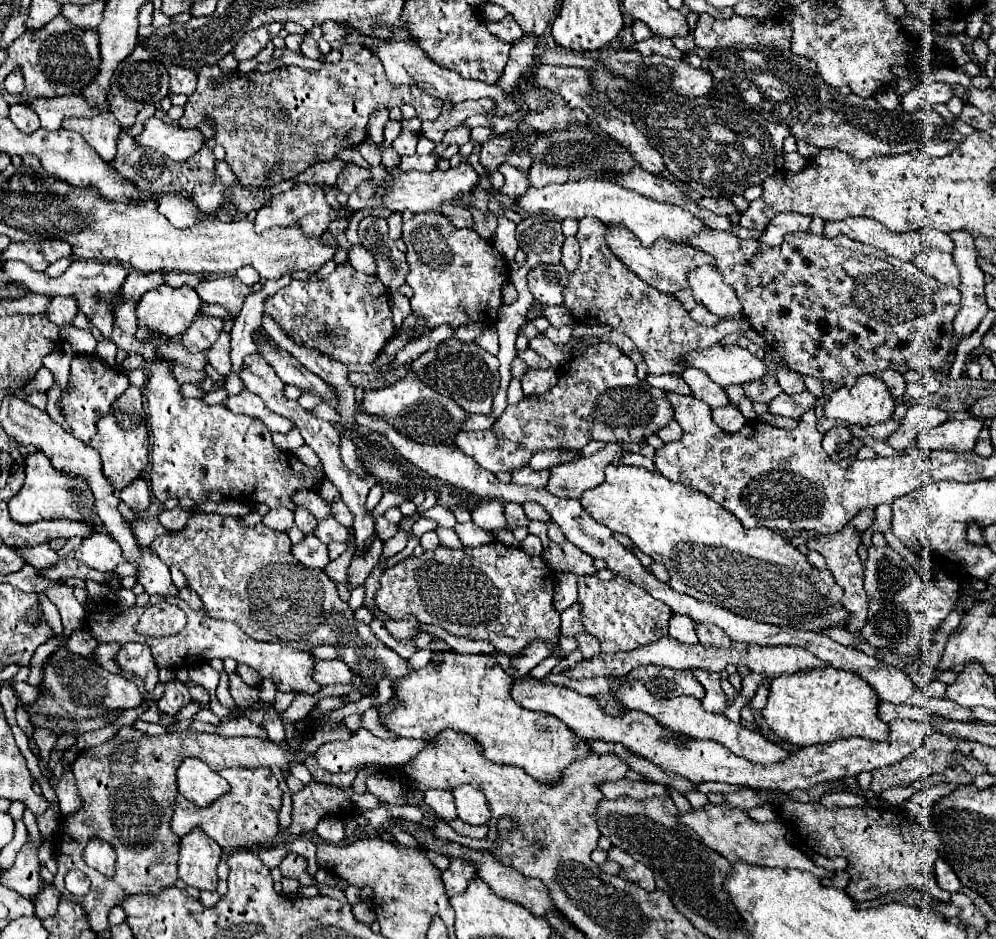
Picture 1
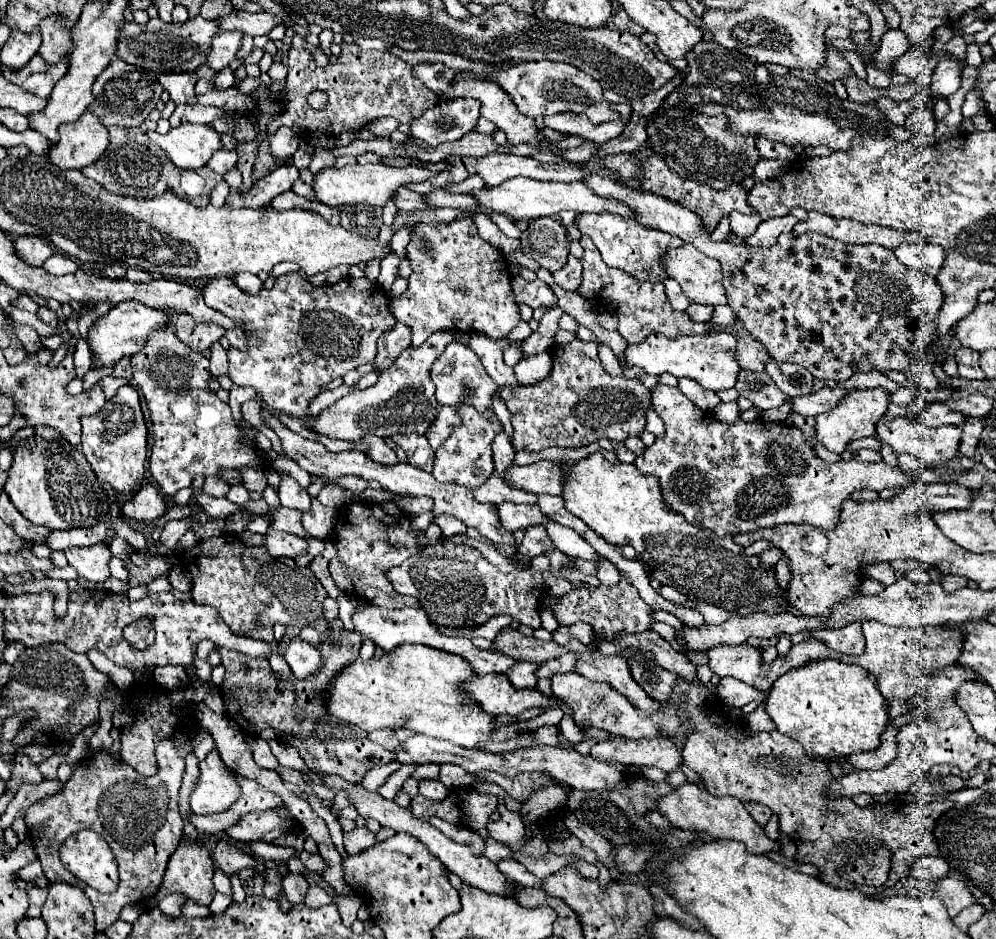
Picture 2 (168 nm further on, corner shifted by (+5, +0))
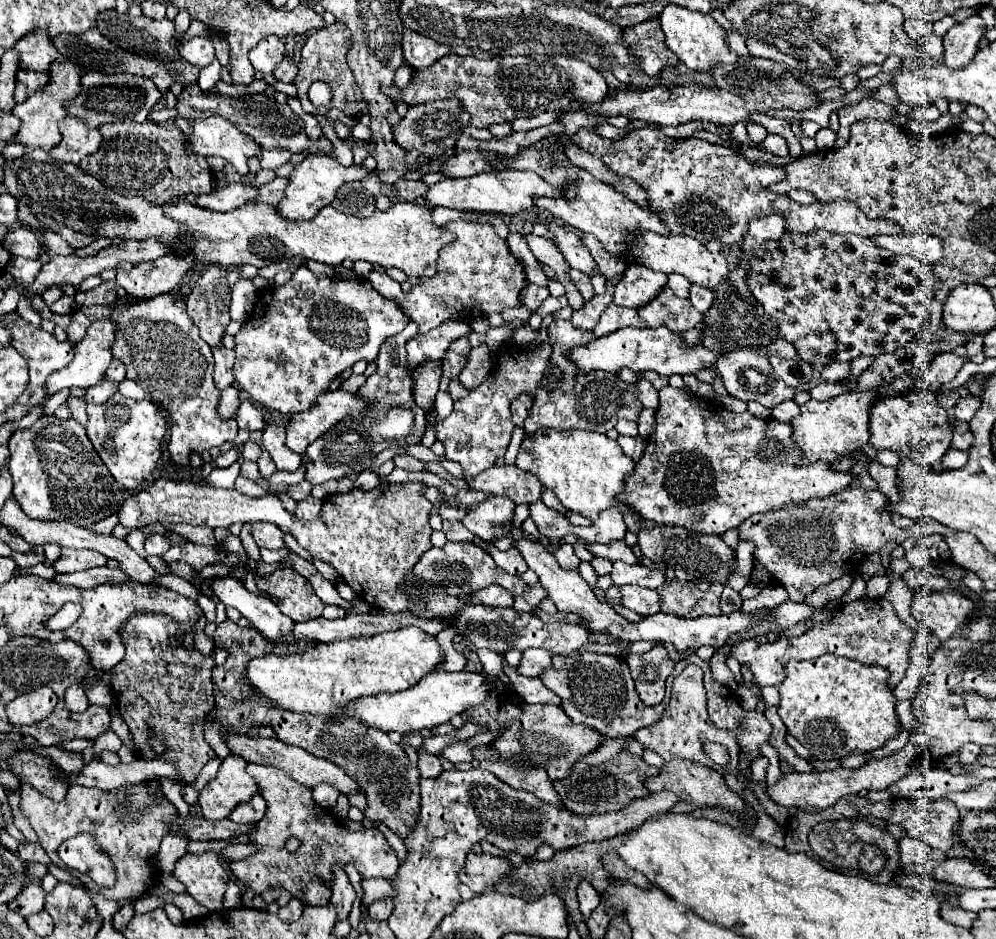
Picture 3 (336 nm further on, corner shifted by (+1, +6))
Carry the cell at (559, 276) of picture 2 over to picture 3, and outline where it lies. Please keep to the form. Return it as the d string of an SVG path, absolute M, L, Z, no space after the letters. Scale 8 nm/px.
M571 270L571 280L577 286L577 290L581 292L581 296L585 298L585 302L595 296L593 294L593 286L591 286L591 278L587 274L581 274L579 270Z

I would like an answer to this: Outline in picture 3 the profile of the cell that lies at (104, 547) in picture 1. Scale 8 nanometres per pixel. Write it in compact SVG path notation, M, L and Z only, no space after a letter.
M61 548L59 560L53 562L53 570L57 574L65 572L79 572L89 570L95 566L105 566L107 558L103 554L97 554L95 550L75 550L75 548Z

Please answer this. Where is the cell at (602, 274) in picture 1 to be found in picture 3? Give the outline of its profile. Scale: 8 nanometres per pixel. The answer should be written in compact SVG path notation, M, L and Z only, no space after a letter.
M667 286L655 300L639 308L639 316L645 320L647 326L651 328L667 326L671 332L683 332L695 328L703 320L703 314L697 312L689 300L677 298Z

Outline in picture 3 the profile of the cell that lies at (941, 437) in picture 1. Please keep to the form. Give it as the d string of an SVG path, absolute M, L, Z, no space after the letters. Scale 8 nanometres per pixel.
M911 390L897 396L881 396L869 408L869 444L875 450L895 450L921 466L935 466L951 446L951 426L947 412L937 406L933 392Z

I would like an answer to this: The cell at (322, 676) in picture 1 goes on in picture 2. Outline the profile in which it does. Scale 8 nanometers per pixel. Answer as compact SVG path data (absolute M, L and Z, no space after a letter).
M295 638L285 652L285 660L291 666L295 678L307 680L309 676L317 676L317 672L323 668L323 658L317 648L309 646L307 642Z

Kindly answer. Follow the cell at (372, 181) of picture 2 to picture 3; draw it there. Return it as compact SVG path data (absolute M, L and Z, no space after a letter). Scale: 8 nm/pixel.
M307 156L301 164L297 164L293 168L293 172L289 174L289 182L285 186L285 194L281 198L281 202L275 206L275 210L289 220L309 220L313 216L317 216L317 212L325 206L329 206L335 198L335 192L339 186L343 186L345 182L353 182L353 180L361 180L369 174L377 174L375 170L365 170L363 166L341 166L333 156Z

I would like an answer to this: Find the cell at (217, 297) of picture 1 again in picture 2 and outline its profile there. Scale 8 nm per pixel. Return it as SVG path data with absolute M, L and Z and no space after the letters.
M298 272L279 276L271 290L263 288L257 296L245 294L231 278L211 278L203 288L205 304L213 310L233 316L233 320L245 320L249 328L259 332L257 342L249 342L249 352L231 348L229 354L229 378L239 386L253 386L271 412L283 412L291 416L309 416L307 404L321 392L321 386L333 378L345 376L361 364L369 364L377 354L377 338L387 332L397 320L389 312L387 294L383 294L377 282L363 278L345 278L333 286L311 286Z

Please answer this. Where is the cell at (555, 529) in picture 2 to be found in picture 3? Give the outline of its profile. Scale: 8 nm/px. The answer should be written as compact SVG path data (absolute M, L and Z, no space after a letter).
M613 540L609 544L587 544L589 550L595 554L595 556L601 556L601 558L607 558L611 562L615 560L623 560L627 564L635 564L637 562L637 556L633 554L633 550L625 544L625 540Z

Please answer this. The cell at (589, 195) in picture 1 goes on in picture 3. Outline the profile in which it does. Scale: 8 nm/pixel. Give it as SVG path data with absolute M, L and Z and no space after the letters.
M493 170L493 172L481 172L469 178L457 178L457 180L441 180L433 186L429 186L427 194L423 196L427 204L431 206L443 206L443 208L455 208L455 210L473 210L473 212L495 212L503 216L513 216L523 210L529 210L529 206L535 208L533 196L561 196L559 190L555 190L551 184L547 184L541 176L533 172L519 172L519 170Z

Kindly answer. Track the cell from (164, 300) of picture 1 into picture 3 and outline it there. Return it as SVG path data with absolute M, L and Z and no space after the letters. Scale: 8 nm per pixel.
M97 320L97 322L93 322L89 328L87 328L87 334L85 334L85 338L81 340L81 342L77 342L77 344L73 344L73 360L65 366L65 368L61 368L61 370L57 370L57 372L53 372L49 378L47 378L47 382L45 382L45 394L49 396L49 394L57 394L57 392L61 392L61 390L65 390L65 388L89 388L89 386L93 386L93 384L99 384L103 378L105 378L105 370L107 370L107 366L109 366L109 362L111 362L111 344L113 344L113 330L115 330L115 326L113 326L113 322L109 322L109 320Z

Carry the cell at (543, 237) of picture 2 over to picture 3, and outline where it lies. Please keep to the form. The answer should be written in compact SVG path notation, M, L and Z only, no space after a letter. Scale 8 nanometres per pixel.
M553 220L551 224L545 222L545 226L557 236L557 246L561 248L561 252L567 258L567 262L571 264L571 268L575 268L587 276L593 276L599 270L591 252L587 250L587 246L581 242L581 238L575 232L571 232L567 226L559 224L557 220Z

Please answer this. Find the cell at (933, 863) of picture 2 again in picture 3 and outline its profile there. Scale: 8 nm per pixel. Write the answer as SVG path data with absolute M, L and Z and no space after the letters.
M901 838L899 840L899 860L903 866L911 866L911 864L923 864L927 860L945 860L945 852L939 852L931 846L927 846L921 840L915 838Z

